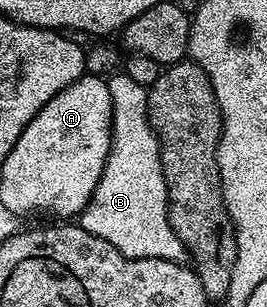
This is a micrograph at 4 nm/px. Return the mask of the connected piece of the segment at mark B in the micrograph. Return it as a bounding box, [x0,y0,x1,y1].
[80,71,188,262]

